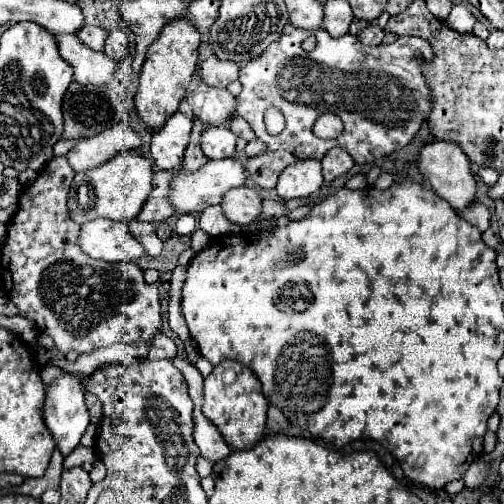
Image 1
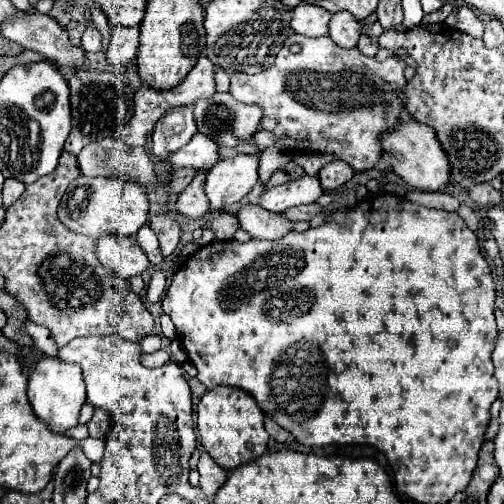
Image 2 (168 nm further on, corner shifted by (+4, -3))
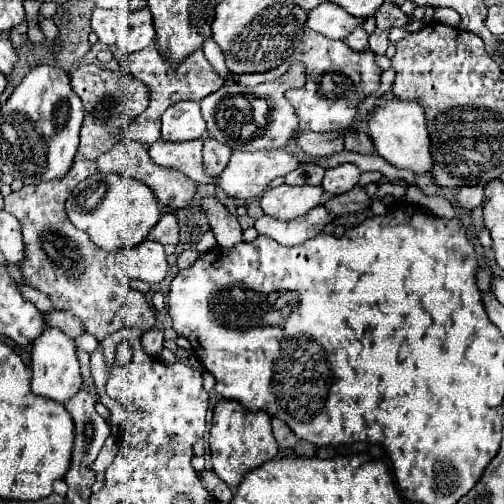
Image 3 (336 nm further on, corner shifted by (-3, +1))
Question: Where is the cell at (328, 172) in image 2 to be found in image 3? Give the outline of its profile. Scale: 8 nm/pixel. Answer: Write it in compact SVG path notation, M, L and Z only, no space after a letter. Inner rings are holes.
M343 163L343 165L337 165L333 169L327 169L325 171L325 179L323 179L323 189L331 195L341 195L341 193L347 193L351 191L357 181L359 181L359 169L351 163Z

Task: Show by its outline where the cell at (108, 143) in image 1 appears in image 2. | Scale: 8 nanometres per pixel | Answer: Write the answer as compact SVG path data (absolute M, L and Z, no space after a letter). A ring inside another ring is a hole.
M106 137L84 147L76 159L82 175L86 177L122 175L122 179L132 179L142 185L156 185L152 161L144 147L132 147L124 141Z

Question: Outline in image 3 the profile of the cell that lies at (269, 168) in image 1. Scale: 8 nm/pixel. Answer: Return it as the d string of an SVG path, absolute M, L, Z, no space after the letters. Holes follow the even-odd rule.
M303 163L295 171L285 175L285 183L287 185L321 185L323 173L325 173L323 167L311 165L311 163Z

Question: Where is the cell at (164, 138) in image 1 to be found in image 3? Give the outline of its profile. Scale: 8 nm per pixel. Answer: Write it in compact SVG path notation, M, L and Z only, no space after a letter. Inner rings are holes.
M179 101L163 113L163 141L191 141L201 139L205 133L205 123L201 117L199 103Z

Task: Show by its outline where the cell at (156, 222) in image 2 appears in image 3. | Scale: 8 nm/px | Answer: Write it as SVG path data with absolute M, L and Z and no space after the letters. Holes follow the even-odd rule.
M165 213L165 215L159 219L159 223L151 229L151 233L149 233L147 239L149 239L149 241L157 241L157 243L161 243L161 245L165 245L165 243L177 245L177 243L179 243L177 217L171 215L171 213Z

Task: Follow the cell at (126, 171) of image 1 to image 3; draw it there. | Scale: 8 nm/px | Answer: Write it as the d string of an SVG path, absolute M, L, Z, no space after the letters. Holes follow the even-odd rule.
M119 173L91 175L73 189L65 207L71 223L85 231L99 249L109 253L123 251L123 247L135 247L139 241L145 241L161 217L157 199L149 187Z

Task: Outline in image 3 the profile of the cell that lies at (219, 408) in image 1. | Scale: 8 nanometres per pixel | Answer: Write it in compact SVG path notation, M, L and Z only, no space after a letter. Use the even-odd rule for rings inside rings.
M227 399L219 401L215 411L213 411L209 447L211 447L213 471L231 489L237 489L249 471L253 471L255 467L261 467L263 463L275 459L279 453L279 445L275 443L275 437L271 431L271 417L265 411L251 413L241 403L227 401Z

